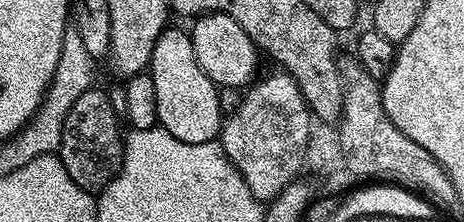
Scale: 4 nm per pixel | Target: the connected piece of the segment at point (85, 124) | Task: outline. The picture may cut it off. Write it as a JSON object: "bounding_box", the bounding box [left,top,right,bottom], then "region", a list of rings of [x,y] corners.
{"bounding_box":[57,89,125,193],"region":[[[92,89],[90,91],[80,91],[75,96],[73,105],[61,117],[57,138],[59,138],[59,148],[57,154],[61,162],[65,165],[65,169],[69,173],[69,177],[73,177],[73,181],[77,181],[77,185],[81,185],[81,189],[92,193],[105,191],[107,186],[113,181],[113,177],[119,174],[119,170],[123,168],[123,149],[125,146],[124,128],[119,128],[119,119],[121,123],[121,115],[116,107],[111,104],[111,99],[103,91]]]}

